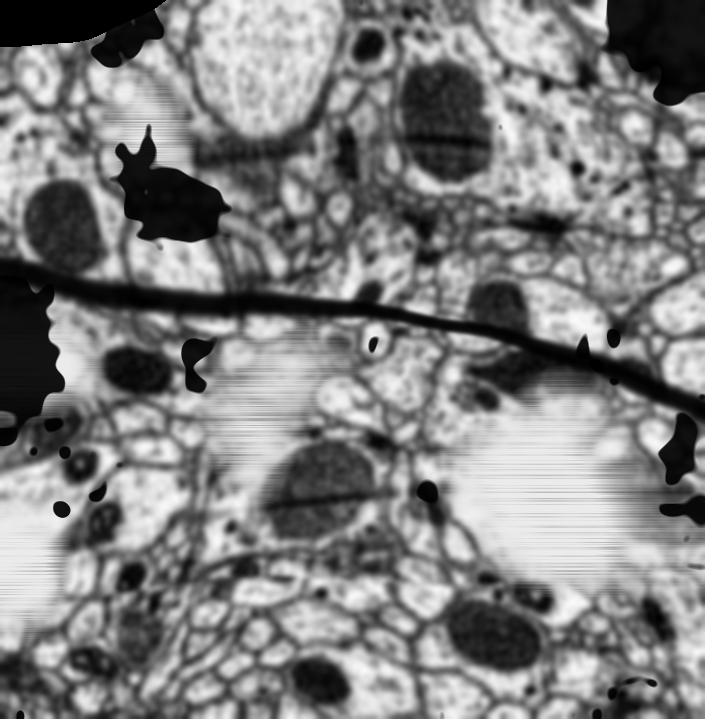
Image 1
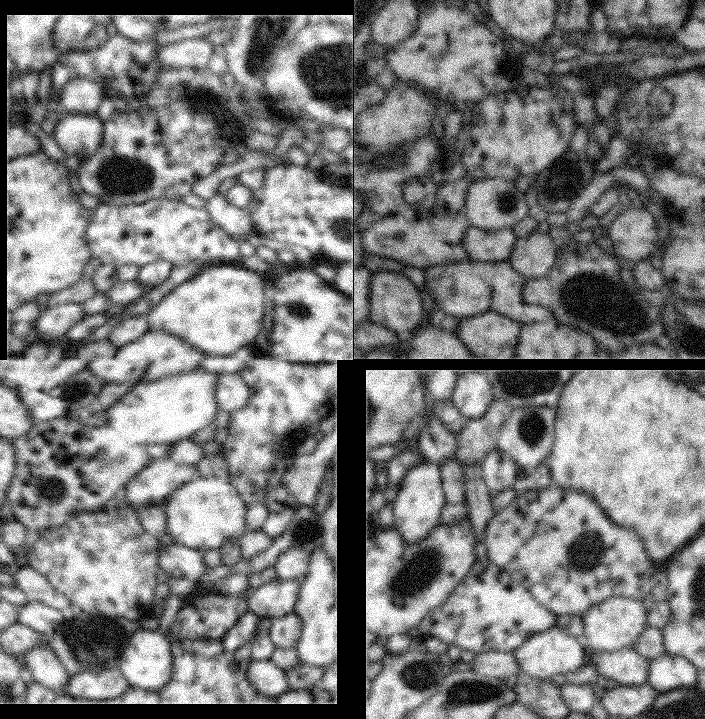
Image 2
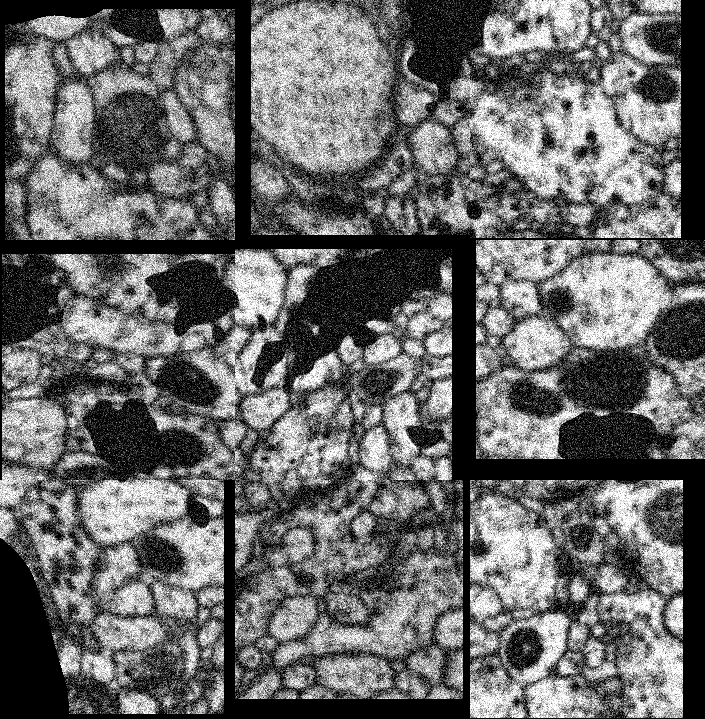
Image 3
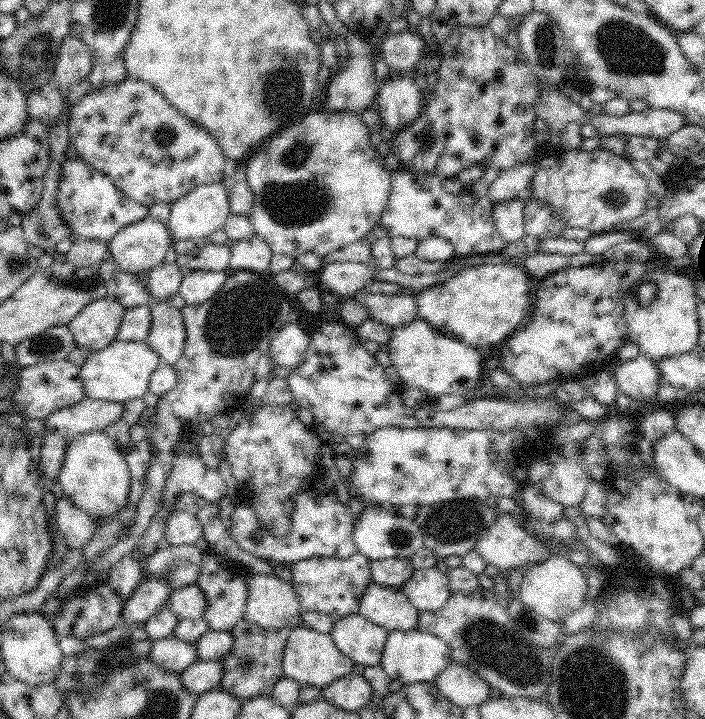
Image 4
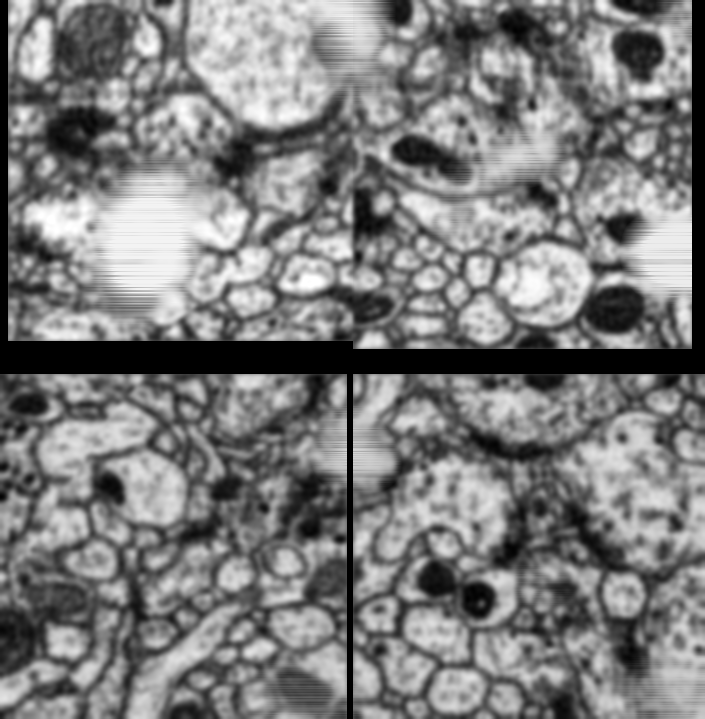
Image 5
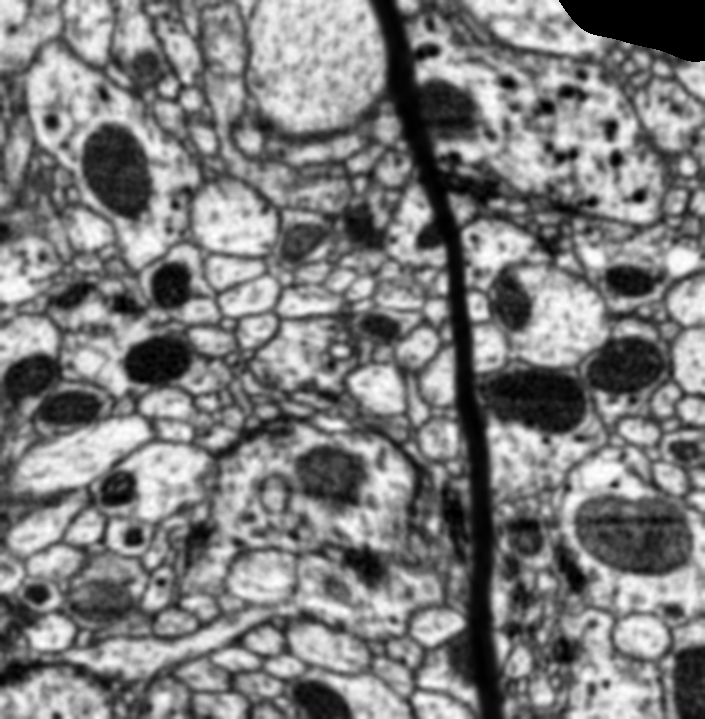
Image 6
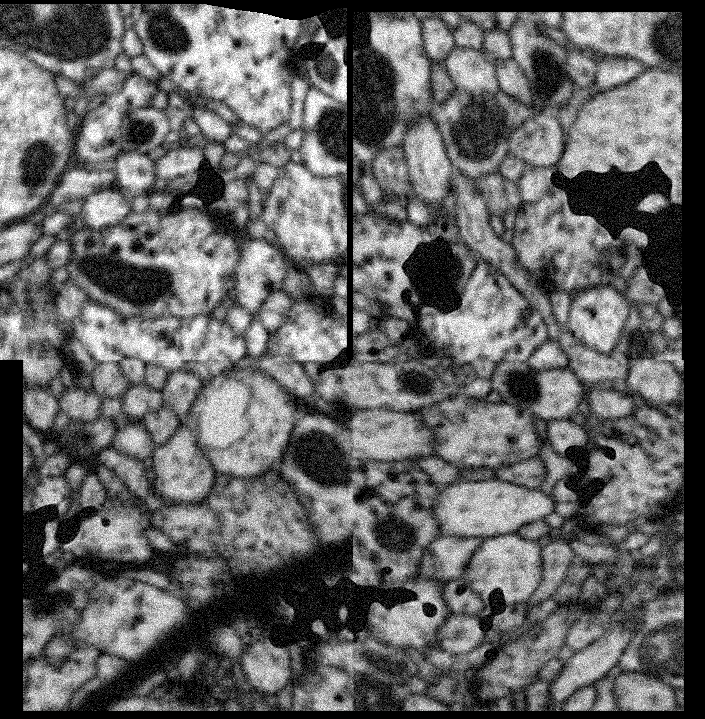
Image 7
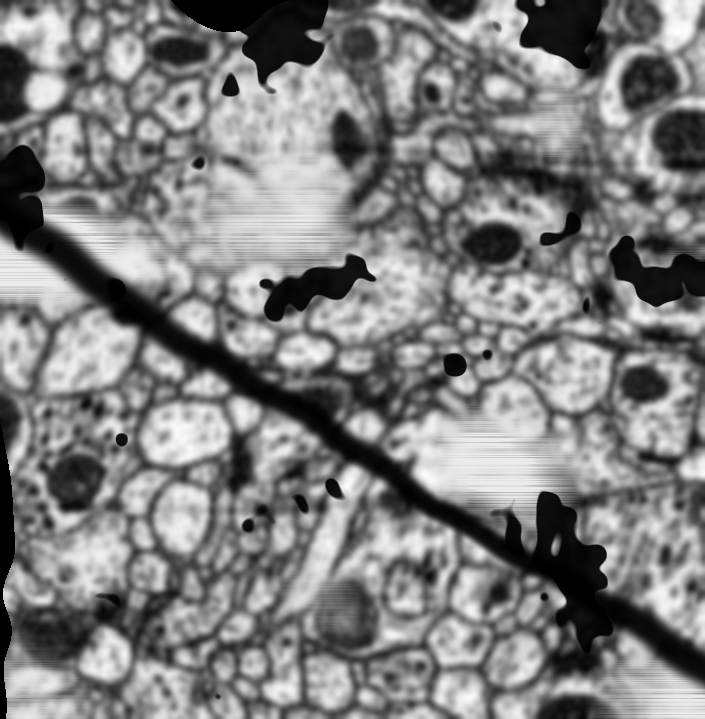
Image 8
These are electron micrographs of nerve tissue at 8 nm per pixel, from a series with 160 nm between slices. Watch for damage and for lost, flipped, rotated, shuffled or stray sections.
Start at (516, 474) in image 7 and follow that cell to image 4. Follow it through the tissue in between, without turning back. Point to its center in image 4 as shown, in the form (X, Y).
(137, 322)

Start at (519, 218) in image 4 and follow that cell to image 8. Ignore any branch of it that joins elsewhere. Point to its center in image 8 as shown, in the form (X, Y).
(579, 255)

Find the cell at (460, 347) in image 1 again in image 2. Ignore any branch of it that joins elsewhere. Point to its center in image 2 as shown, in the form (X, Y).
(515, 2)

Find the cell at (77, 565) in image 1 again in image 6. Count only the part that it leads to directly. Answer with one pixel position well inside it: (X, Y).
(88, 529)

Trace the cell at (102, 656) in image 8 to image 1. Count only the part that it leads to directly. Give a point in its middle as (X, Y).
(89, 699)

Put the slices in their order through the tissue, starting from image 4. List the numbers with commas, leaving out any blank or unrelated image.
4, 2, 8, 7, 5, 3, 6, 1

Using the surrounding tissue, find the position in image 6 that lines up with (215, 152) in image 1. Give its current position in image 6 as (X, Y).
(259, 117)

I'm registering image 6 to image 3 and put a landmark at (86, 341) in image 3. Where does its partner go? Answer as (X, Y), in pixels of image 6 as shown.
(99, 255)

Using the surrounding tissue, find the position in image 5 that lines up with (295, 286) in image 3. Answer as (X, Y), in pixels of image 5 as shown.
(246, 213)

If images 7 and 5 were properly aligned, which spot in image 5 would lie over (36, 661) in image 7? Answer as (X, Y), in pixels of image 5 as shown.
(378, 555)

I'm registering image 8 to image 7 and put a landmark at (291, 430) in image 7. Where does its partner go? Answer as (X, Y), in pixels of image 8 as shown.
(608, 362)

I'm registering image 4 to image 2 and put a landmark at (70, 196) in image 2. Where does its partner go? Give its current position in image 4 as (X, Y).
(356, 152)

